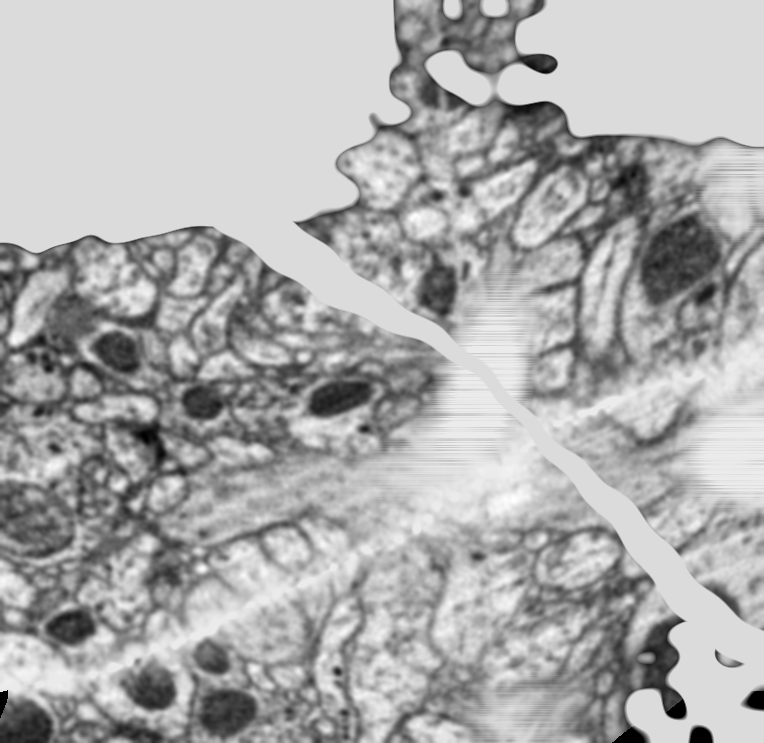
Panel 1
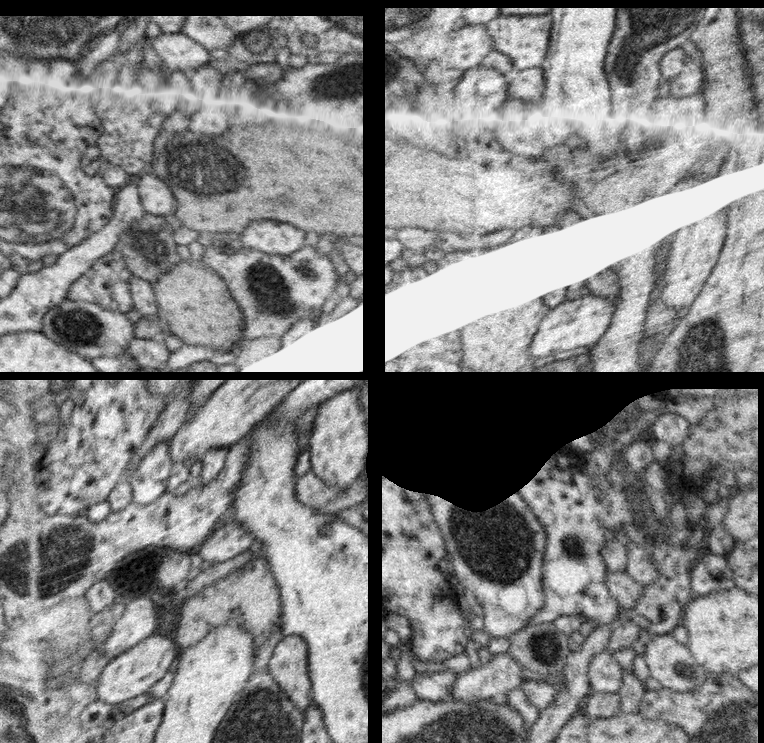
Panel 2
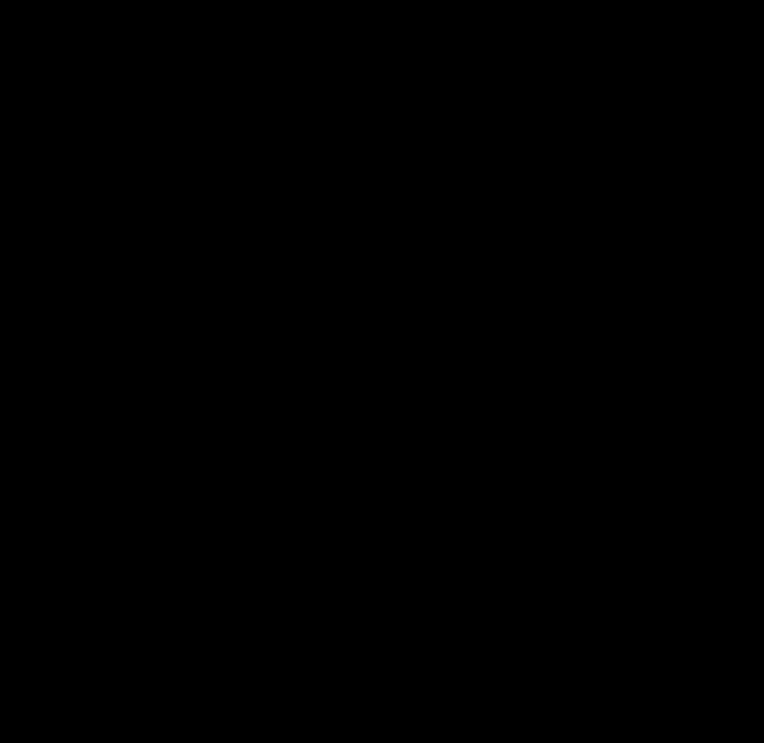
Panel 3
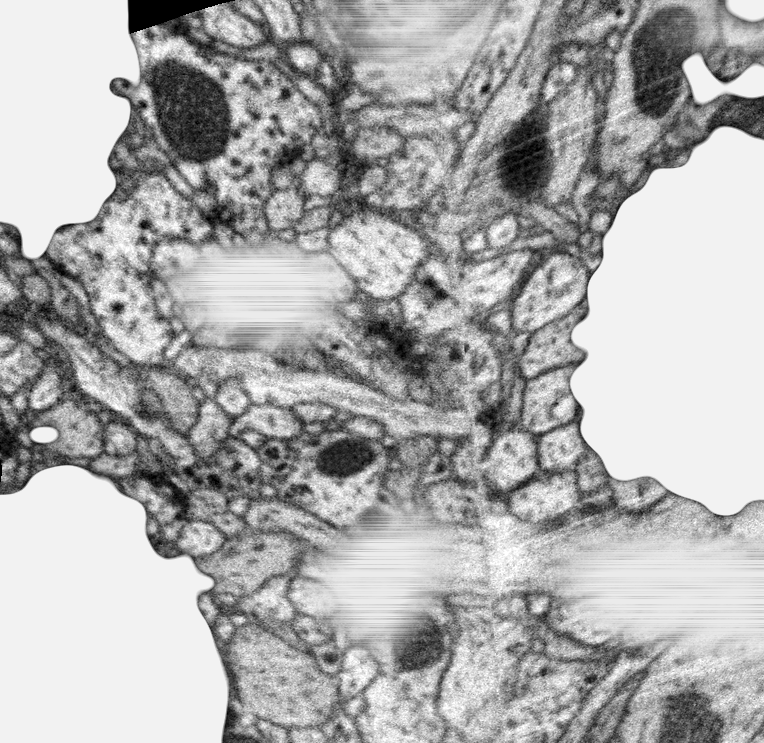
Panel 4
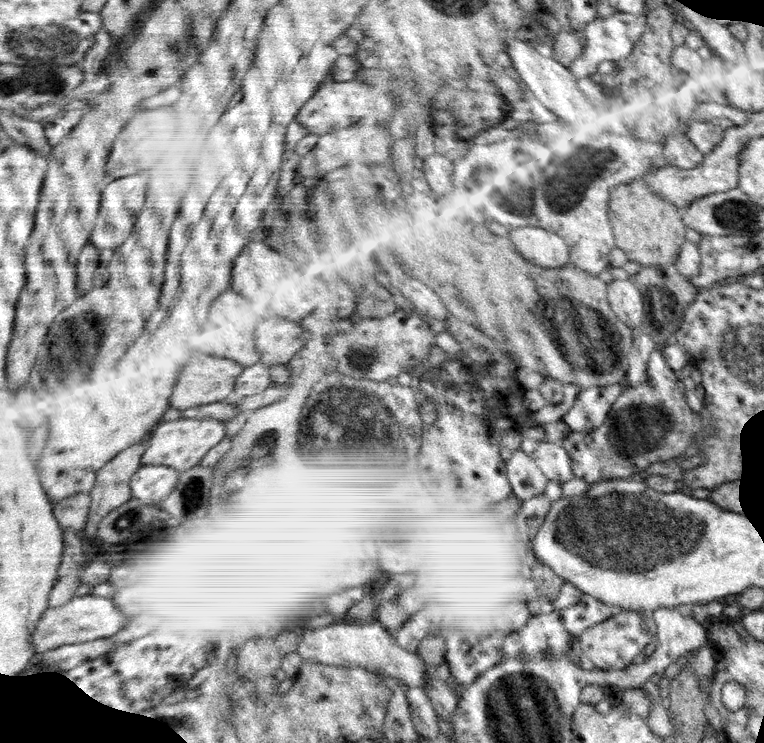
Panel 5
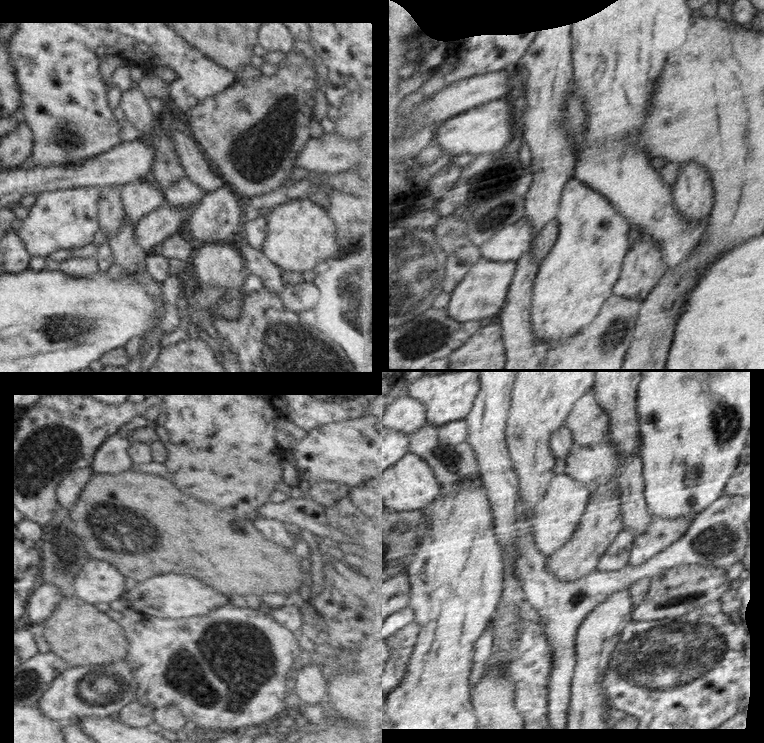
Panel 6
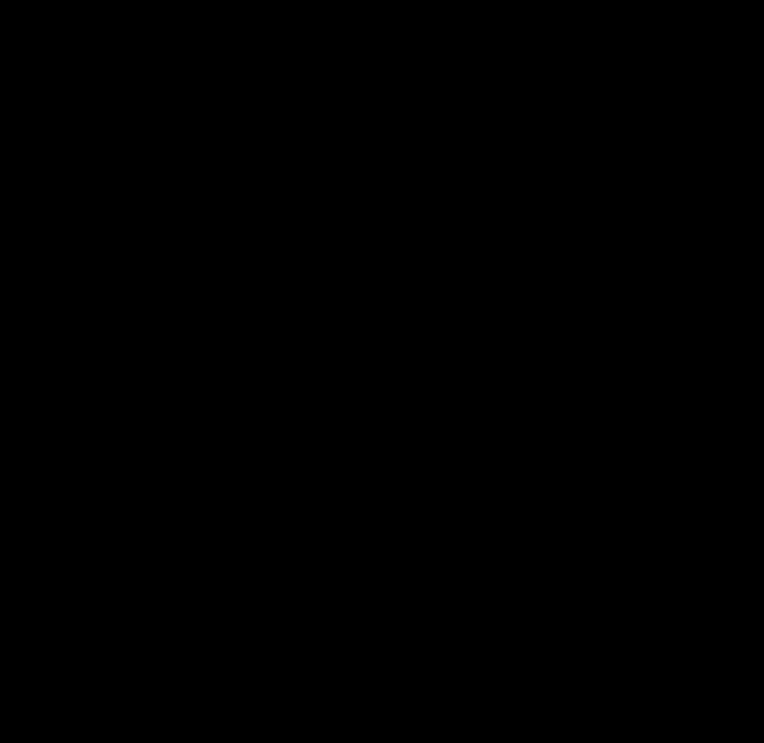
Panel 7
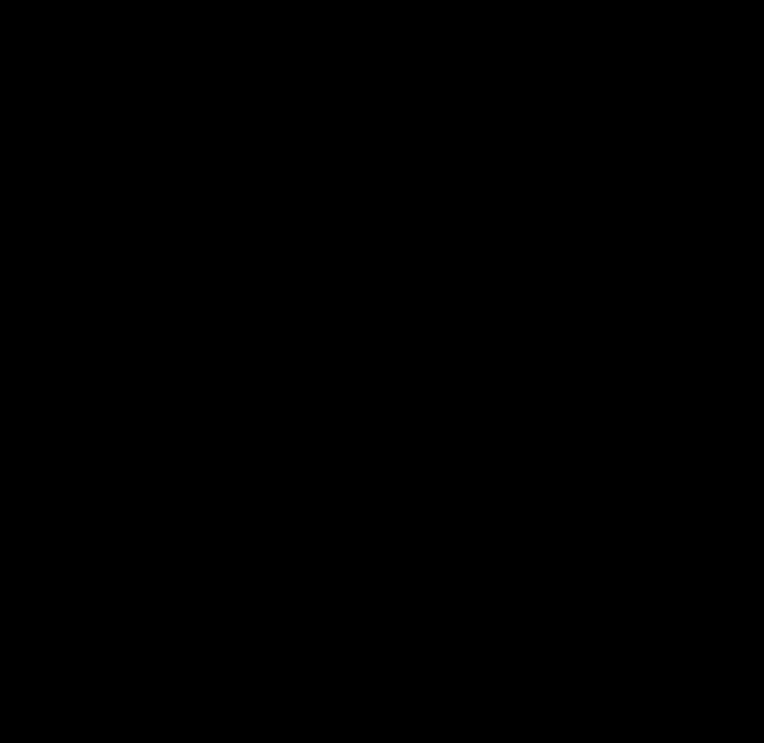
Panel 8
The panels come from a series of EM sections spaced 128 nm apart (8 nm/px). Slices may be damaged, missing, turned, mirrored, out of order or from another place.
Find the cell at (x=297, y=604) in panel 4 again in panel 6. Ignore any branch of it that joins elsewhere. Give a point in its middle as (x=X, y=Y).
(x=173, y=597)

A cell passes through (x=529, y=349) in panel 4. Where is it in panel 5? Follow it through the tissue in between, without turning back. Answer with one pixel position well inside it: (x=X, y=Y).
(x=205, y=378)

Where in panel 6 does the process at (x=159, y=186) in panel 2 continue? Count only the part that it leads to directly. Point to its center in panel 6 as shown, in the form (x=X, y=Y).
(x=98, y=582)

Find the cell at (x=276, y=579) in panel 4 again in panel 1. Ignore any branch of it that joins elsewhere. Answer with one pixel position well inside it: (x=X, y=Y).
(x=243, y=564)

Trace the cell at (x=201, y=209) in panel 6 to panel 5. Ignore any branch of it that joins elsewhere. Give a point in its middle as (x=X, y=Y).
(x=393, y=614)

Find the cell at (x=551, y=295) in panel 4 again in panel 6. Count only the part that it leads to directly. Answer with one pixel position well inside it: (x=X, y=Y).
(x=486, y=291)

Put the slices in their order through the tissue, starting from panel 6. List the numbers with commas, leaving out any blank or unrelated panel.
6, 5, 2, 1, 4

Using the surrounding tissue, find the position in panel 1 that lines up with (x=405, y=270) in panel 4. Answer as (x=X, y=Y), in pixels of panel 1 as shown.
(x=402, y=192)

